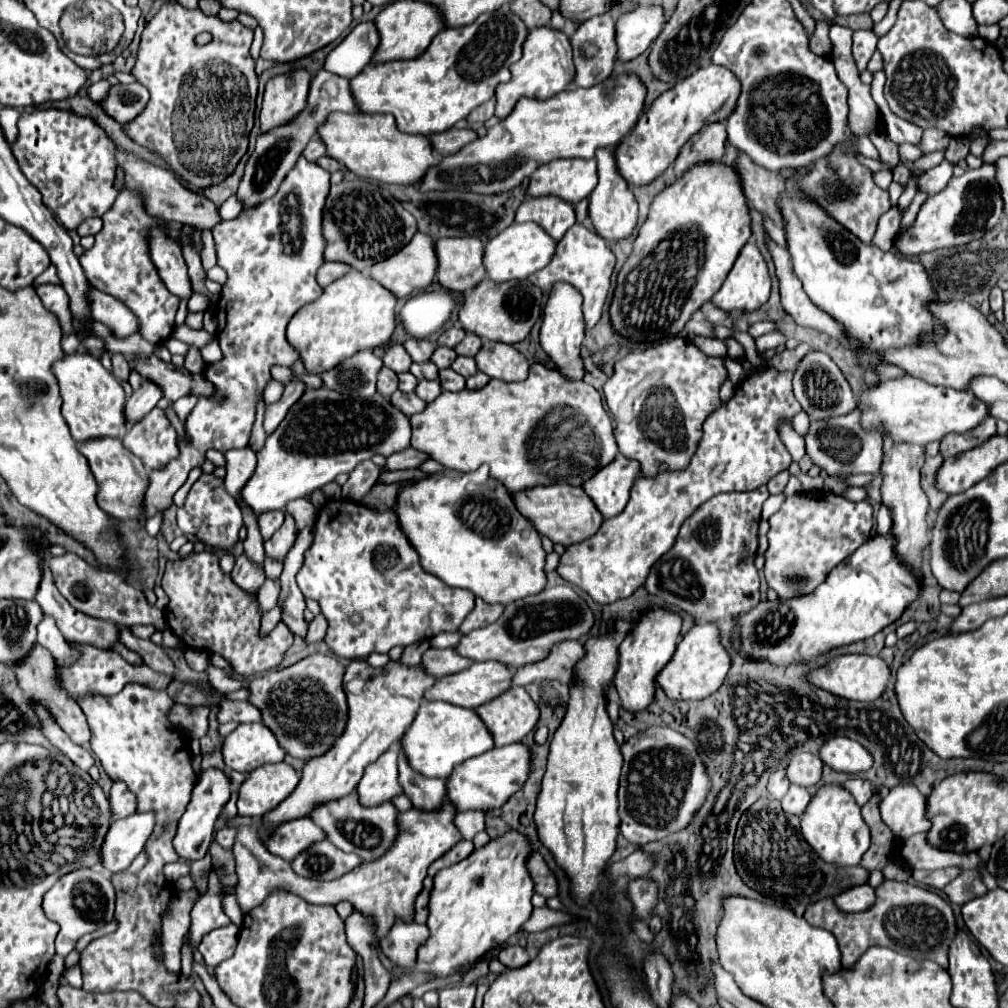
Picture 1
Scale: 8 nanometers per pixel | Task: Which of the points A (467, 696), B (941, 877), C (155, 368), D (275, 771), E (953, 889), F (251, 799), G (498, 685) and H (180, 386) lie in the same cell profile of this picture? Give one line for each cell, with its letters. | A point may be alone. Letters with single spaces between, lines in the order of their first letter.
A G
B
C H
D F
E

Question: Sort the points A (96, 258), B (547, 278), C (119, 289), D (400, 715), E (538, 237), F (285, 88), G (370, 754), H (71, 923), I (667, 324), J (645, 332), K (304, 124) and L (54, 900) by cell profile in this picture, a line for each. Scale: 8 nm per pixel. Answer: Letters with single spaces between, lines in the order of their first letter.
A C
B
D G
E
F
H L
I J
K

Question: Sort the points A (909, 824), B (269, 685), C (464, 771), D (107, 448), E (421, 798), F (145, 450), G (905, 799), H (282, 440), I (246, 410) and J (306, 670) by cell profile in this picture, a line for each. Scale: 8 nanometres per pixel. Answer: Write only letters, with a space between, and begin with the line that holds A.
A G
B J
C
D
E
F
H
I

